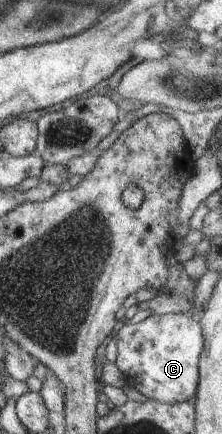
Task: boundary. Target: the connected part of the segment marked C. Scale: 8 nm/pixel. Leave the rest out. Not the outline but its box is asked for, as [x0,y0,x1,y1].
[115,313,204,404]

